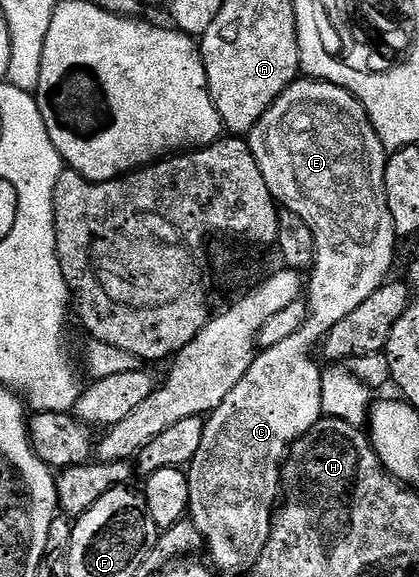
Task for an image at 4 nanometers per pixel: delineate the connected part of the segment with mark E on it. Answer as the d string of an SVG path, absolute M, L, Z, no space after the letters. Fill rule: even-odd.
M295 80L266 109L264 116L250 131L248 141L252 148L252 156L256 156L256 164L264 172L264 176L268 178L268 188L272 192L274 201L281 204L285 209L296 212L296 216L300 216L300 220L310 229L314 237L312 269L308 274L308 312L318 314L318 306L346 306L346 302L350 302L350 312L360 308L360 304L364 304L364 300L368 300L368 296L372 296L372 292L376 292L376 288L380 288L383 282L387 281L389 274L386 273L394 266L394 245L400 241L400 235L394 228L392 212L388 208L388 196L386 195L388 151L380 140L378 127L370 123L370 112L362 107L362 101L359 98L355 98L349 90L345 90L342 86L317 80ZM274 170L283 170L286 173L286 178L276 178Z

